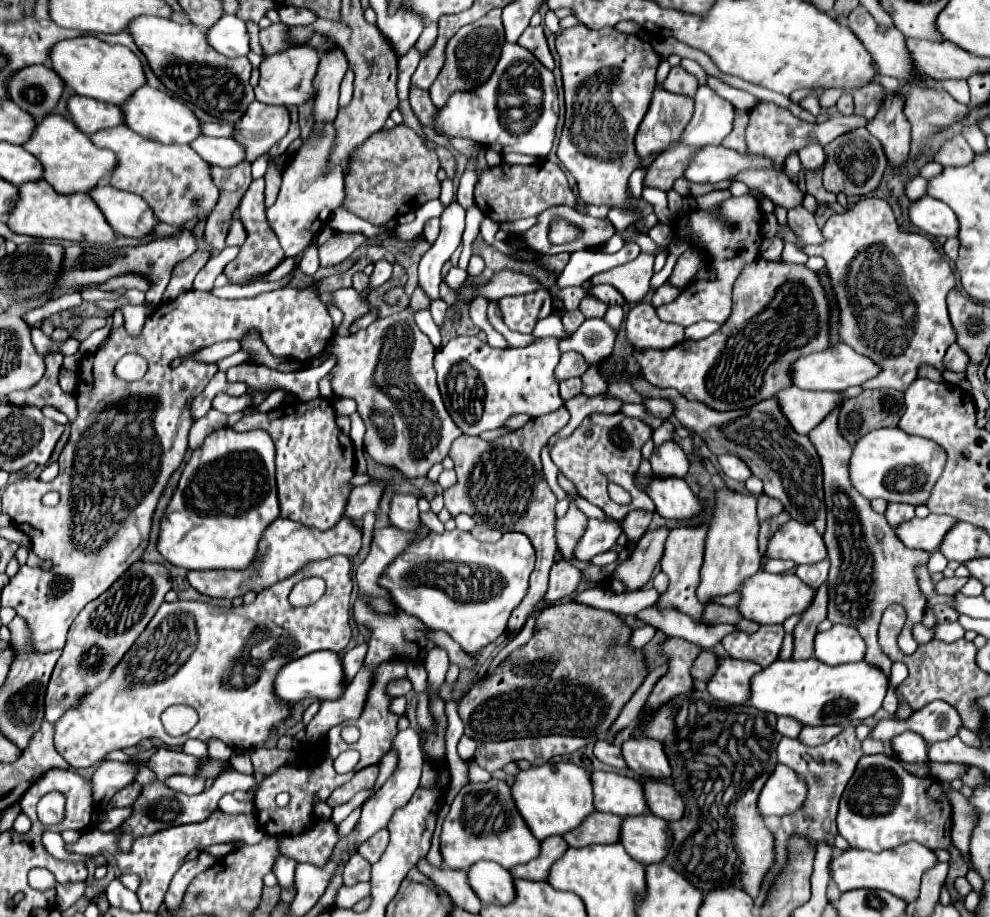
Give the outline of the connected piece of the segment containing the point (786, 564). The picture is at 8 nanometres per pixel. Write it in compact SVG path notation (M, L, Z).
M768 560L768 562L764 562L764 566L762 566L762 570L772 572L772 574L790 572L792 568L794 568L794 562L792 562L792 560Z

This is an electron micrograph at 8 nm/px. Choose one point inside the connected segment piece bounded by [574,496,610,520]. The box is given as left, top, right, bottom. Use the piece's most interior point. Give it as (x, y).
(590, 510)

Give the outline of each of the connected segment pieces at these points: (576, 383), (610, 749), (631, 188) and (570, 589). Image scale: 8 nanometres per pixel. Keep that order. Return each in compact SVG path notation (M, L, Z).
M568 378L568 380L560 382L560 396L562 396L562 400L570 400L572 396L576 396L580 392L582 392L580 378Z
M596 740L596 744L594 744L594 756L600 762L604 762L604 764L616 768L616 770L624 770L626 768L624 758L620 754L620 748L614 746L614 744L610 744L610 742L606 742L606 740Z
M644 168L632 172L630 182L628 182L628 196L632 196L632 198L642 196L642 180L644 180Z
M556 562L552 566L552 572L550 572L548 592L546 592L544 600L548 604L552 604L552 602L558 602L558 600L570 598L574 594L574 590L578 588L580 580L582 580L582 574L572 564L568 564L568 562Z

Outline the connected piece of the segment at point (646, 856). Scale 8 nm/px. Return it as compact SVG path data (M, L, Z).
M652 814L626 816L622 820L620 844L642 864L662 862L670 846L670 830L664 820Z

